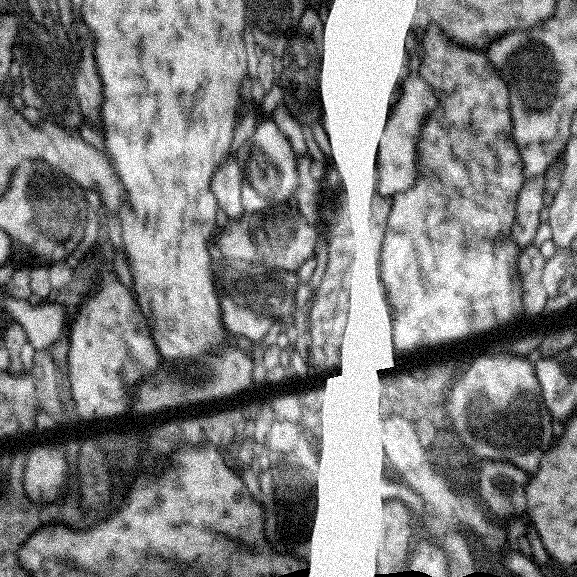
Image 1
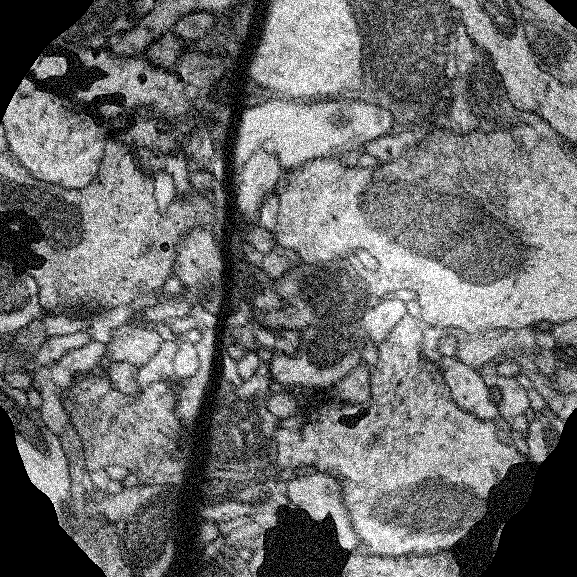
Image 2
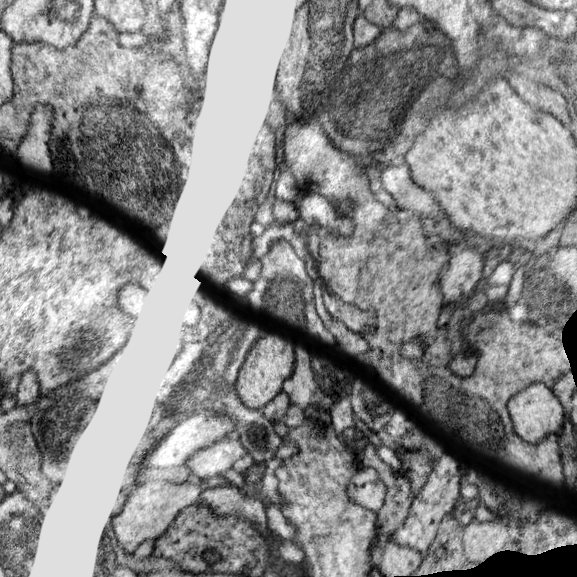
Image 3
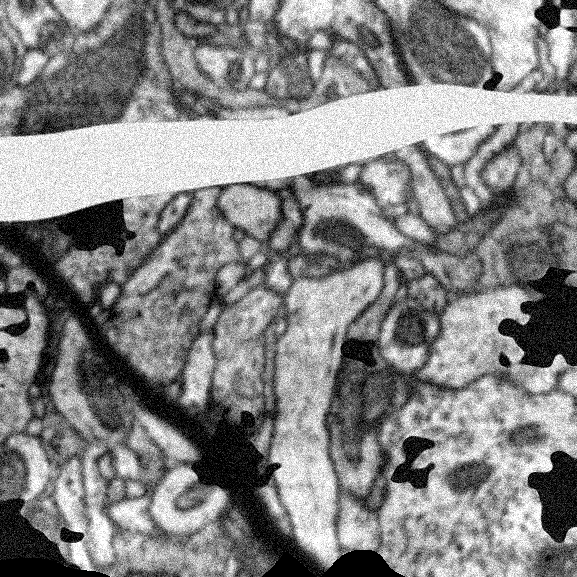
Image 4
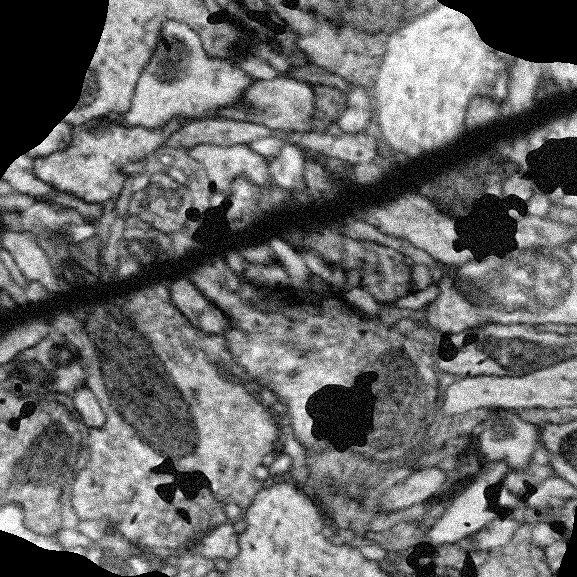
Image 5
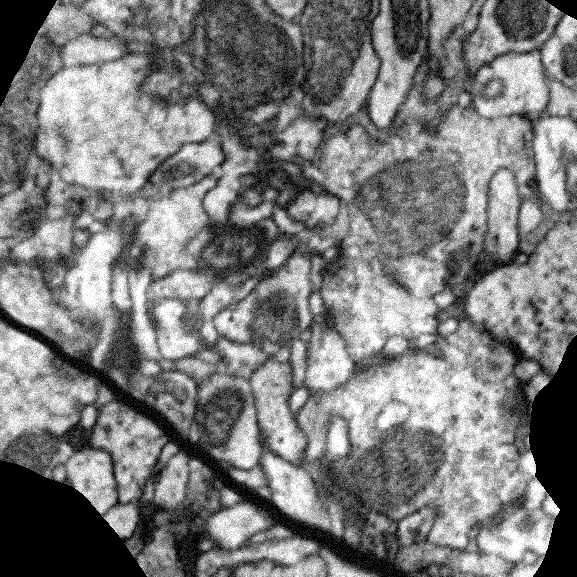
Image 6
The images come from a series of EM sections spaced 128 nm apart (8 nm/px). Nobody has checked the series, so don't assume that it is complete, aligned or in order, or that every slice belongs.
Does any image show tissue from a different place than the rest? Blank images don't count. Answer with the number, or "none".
1

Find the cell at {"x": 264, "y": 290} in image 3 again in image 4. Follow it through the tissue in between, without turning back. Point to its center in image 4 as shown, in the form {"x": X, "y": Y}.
{"x": 283, "y": 236}

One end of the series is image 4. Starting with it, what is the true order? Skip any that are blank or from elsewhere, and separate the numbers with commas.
4, 5, 6, 3, 2

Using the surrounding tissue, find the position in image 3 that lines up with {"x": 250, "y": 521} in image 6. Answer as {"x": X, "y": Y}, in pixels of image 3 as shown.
{"x": 268, "y": 500}

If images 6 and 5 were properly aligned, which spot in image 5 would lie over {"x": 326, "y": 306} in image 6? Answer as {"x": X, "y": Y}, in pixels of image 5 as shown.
{"x": 312, "y": 307}

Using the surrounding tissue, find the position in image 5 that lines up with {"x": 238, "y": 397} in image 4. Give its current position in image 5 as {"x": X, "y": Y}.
{"x": 390, "y": 271}

